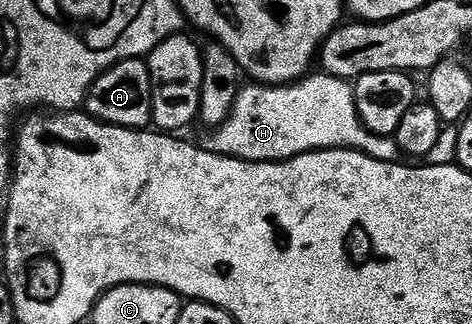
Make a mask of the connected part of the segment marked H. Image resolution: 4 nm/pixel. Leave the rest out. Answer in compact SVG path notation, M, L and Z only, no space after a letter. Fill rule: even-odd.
M324 71L310 72L284 85L246 84L237 94L227 119L210 133L213 134L203 141L203 147L208 153L237 157L241 161L290 161L292 157L314 153L317 149L354 149L380 161L397 161L402 156L401 149L393 137L375 135L367 131L357 114L353 85Z

